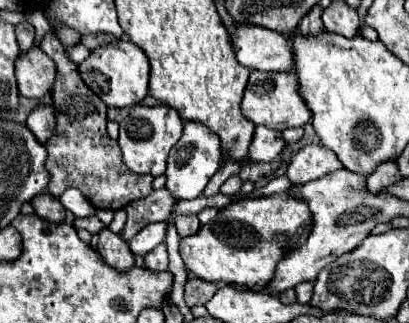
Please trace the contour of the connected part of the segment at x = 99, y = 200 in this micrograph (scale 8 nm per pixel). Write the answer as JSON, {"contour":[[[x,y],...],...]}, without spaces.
{"contour":[[[46,34],[40,48],[56,62],[56,82],[52,90],[54,112],[56,112],[56,130],[50,142],[46,144],[48,158],[46,170],[50,174],[48,192],[56,198],[68,188],[78,188],[96,208],[120,210],[134,200],[146,198],[152,192],[152,174],[134,174],[122,162],[120,146],[106,132],[106,110],[108,106],[82,82],[78,74],[78,64],[70,60],[66,48],[58,38]]]}

